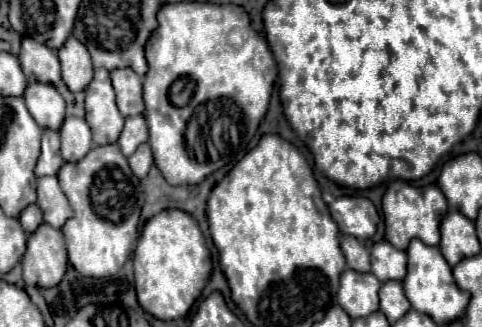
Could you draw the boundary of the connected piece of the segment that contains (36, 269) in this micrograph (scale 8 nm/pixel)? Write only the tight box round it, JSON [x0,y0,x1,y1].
[22,223,68,287]

